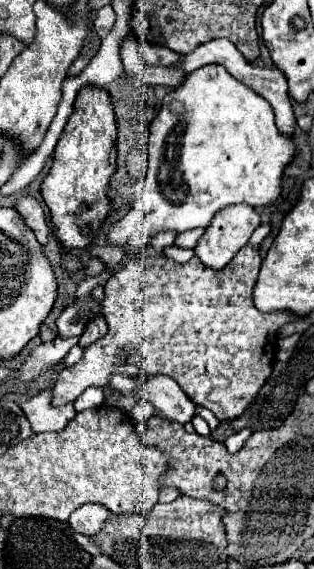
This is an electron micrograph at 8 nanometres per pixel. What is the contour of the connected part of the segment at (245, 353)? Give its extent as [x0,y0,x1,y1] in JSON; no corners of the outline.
[52,244,292,420]

